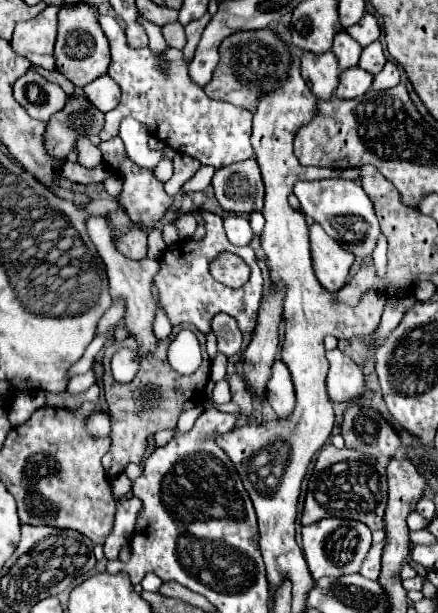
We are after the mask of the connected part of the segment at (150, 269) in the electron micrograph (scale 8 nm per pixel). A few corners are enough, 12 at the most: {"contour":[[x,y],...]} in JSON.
{"contour":[[104,218],[88,220],[110,278],[110,294],[126,298],[124,326],[140,354],[156,348],[150,284],[158,260],[122,256]]}

